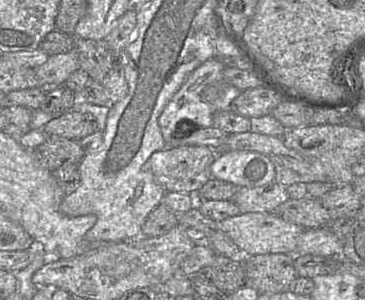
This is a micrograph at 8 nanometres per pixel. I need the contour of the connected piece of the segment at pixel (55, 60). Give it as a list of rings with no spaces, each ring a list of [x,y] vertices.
[[[72,50],[49,56],[43,65],[35,68],[35,73],[39,80],[39,86],[45,83],[65,85],[66,80],[79,68],[78,56],[75,50]]]

